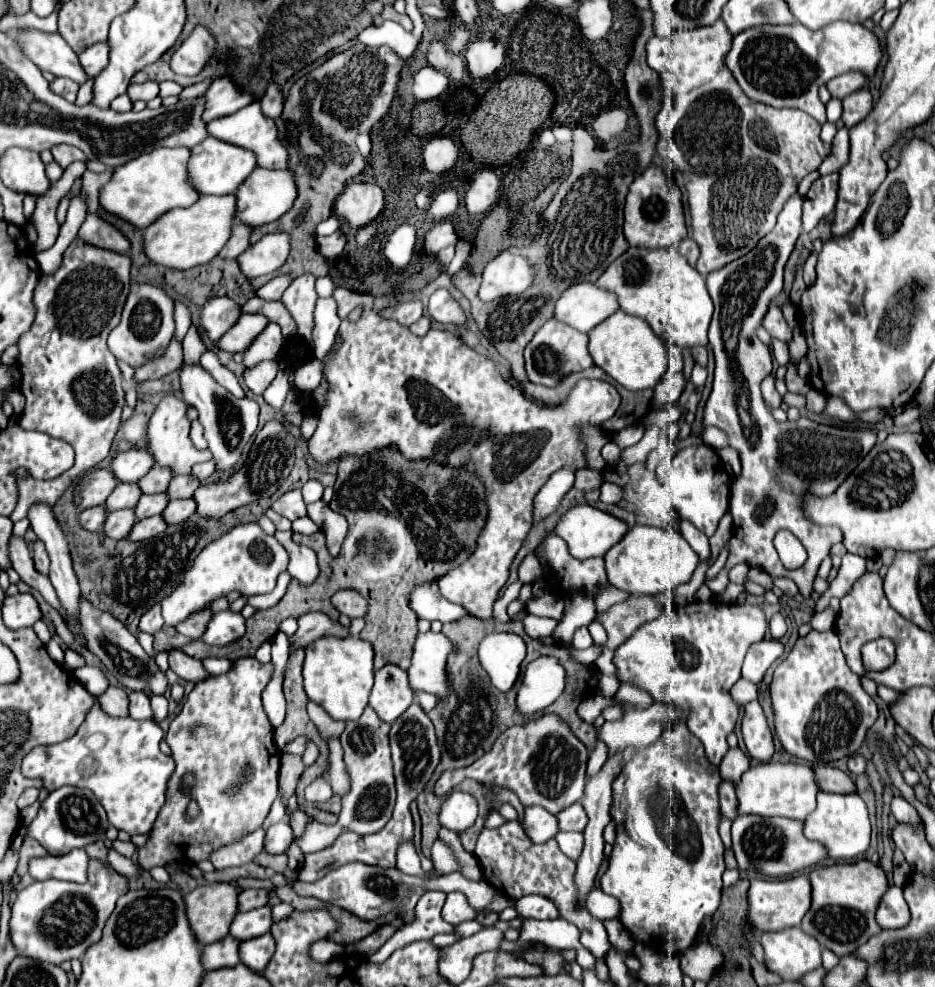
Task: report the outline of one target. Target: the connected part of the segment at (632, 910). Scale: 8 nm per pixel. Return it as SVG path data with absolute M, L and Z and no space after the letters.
M684 722L668 726L656 744L638 750L614 778L610 816L616 822L618 836L600 884L606 894L620 902L618 918L632 936L662 936L684 952L694 942L700 922L717 910L723 889L722 872L726 870L724 846L718 834L720 784L720 768L706 760L702 742L688 732Z

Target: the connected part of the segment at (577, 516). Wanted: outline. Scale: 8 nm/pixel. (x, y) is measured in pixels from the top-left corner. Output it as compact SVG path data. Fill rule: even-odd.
M582 504L582 506L574 506L570 508L558 522L556 526L556 534L560 538L566 540L568 550L572 556L576 556L578 560L582 558L594 558L594 556L604 556L614 544L618 544L618 540L622 540L622 536L628 532L628 524L608 512L602 512L590 504Z

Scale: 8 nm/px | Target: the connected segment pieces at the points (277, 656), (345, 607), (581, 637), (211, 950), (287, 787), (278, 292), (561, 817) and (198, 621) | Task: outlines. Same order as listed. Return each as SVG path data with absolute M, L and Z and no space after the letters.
M278 632L272 638L272 664L274 666L286 666L290 658L290 648L288 648L288 636L284 632Z
M352 588L336 592L332 596L332 604L340 614L346 614L350 618L366 614L366 598L360 592L352 592Z
M586 626L578 628L578 632L574 632L572 644L576 644L576 648L588 648L588 646L592 646L592 638L590 638Z
M226 936L214 944L204 946L204 950L202 950L204 968L206 970L218 970L218 968L236 966L240 962L238 944L240 944L240 940L234 940L234 936Z
M282 752L278 783L280 790L282 790L284 806L286 806L288 796L294 794L296 782L300 780L304 768L306 768L306 766L304 766L304 762L302 762L302 756L294 756L294 754L290 754L290 752Z
M278 274L268 284L264 284L260 290L256 290L256 294L260 298L264 298L264 300L280 300L282 298L282 292L292 284L292 280L294 280L292 276Z
M576 802L558 814L558 824L560 824L560 830L582 832L582 828L586 828L586 810L582 808L580 802Z
M206 608L204 612L198 612L194 616L190 616L188 620L184 620L182 624L176 624L176 630L192 640L198 640L202 636L202 632L206 630L208 620L212 620L212 610Z

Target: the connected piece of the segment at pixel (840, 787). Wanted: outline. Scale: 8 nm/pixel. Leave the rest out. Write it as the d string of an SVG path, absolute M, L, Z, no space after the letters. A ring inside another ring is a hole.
M820 764L814 768L816 776L818 776L818 784L824 792L836 792L836 794L854 794L856 792L856 784L850 778L850 774L828 766L828 764Z

